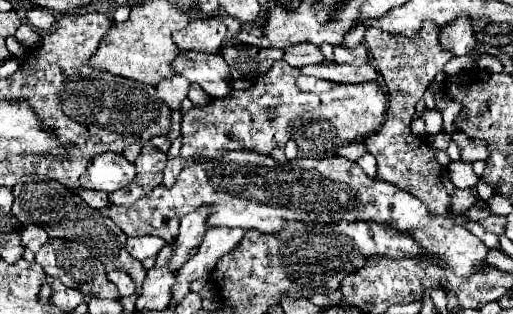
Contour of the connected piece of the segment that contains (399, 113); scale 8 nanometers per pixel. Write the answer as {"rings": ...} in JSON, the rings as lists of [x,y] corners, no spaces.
{"rings":[[[429,21],[421,27],[421,33],[417,33],[417,37],[413,37],[413,41],[409,41],[405,37],[393,37],[391,33],[385,33],[379,29],[365,31],[365,45],[371,53],[375,67],[379,69],[379,73],[385,81],[387,93],[389,93],[387,119],[385,119],[381,131],[377,131],[377,135],[369,135],[365,143],[367,143],[369,153],[373,153],[377,159],[377,179],[387,181],[387,183],[411,193],[413,197],[417,197],[419,201],[423,201],[427,205],[431,215],[449,217],[451,221],[455,221],[455,225],[465,227],[467,223],[471,223],[469,215],[467,213],[455,215],[449,209],[451,197],[457,189],[449,181],[449,171],[437,163],[433,149],[427,143],[423,143],[419,137],[415,137],[409,127],[411,119],[415,115],[415,103],[423,97],[427,85],[433,83],[435,75],[453,57],[449,51],[441,49],[437,35],[439,35],[437,27],[429,25]]]}

